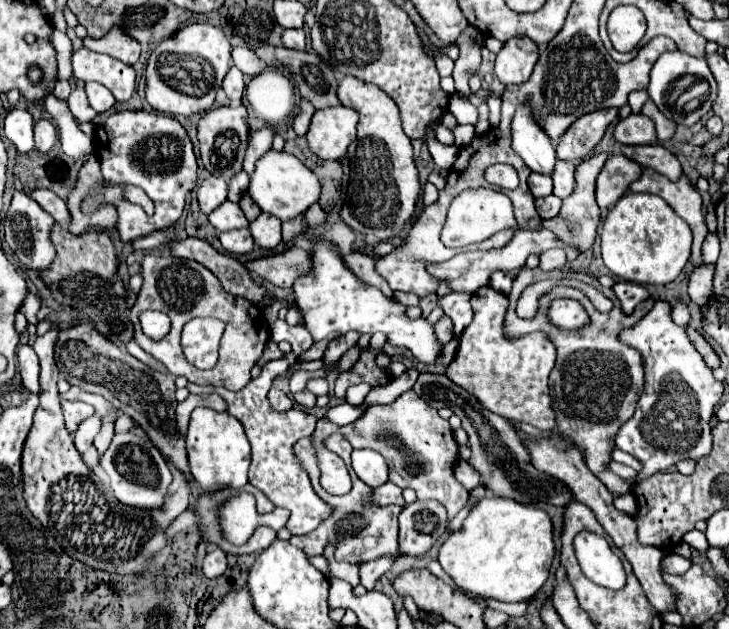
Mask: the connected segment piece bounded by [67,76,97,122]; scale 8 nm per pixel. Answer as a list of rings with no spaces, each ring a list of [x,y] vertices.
[[[75,76],[69,80],[71,82],[71,96],[69,96],[69,108],[73,112],[73,116],[79,120],[79,122],[91,122],[97,112],[93,112],[93,108],[89,106],[87,102],[87,96],[85,96],[85,84],[81,80],[77,80]]]

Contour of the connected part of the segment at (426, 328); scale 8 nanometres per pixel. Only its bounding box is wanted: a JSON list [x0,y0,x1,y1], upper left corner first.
[293,240,441,364]

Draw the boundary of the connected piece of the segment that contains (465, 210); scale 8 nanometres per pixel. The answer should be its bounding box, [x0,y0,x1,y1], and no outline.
[441,188,519,248]

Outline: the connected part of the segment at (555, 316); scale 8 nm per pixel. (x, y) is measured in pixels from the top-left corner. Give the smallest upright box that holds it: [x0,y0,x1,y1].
[549,300,587,328]

